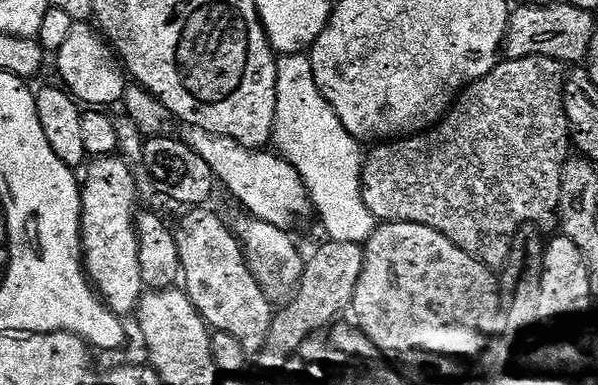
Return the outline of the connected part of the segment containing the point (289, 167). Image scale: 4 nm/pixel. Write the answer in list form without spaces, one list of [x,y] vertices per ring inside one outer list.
[[[195,126],[185,131],[184,140],[212,168],[215,179],[222,182],[238,197],[239,202],[252,218],[259,218],[273,226],[290,228],[290,225],[305,212],[310,210],[312,201],[310,193],[302,182],[301,175],[291,162],[277,153],[267,152],[262,148],[242,146],[236,140],[219,134],[209,134]]]

